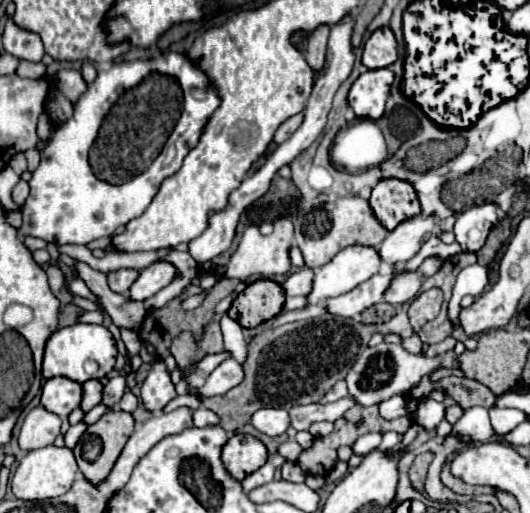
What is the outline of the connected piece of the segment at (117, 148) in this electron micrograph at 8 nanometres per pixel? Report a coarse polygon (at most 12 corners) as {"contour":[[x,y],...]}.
{"contour":[[188,54],[98,70],[30,178],[18,236],[138,218],[218,90]]}

